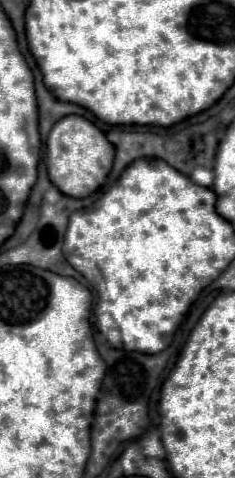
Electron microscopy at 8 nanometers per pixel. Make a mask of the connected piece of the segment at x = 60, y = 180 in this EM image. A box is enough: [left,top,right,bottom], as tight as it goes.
[48,115,114,197]

